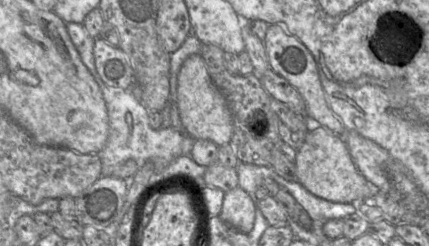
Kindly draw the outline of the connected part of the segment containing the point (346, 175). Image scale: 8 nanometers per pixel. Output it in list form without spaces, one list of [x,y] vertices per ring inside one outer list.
[[[311,122],[294,164],[297,182],[317,197],[338,203],[361,203],[373,199],[374,188],[357,169],[344,138],[321,125]]]

